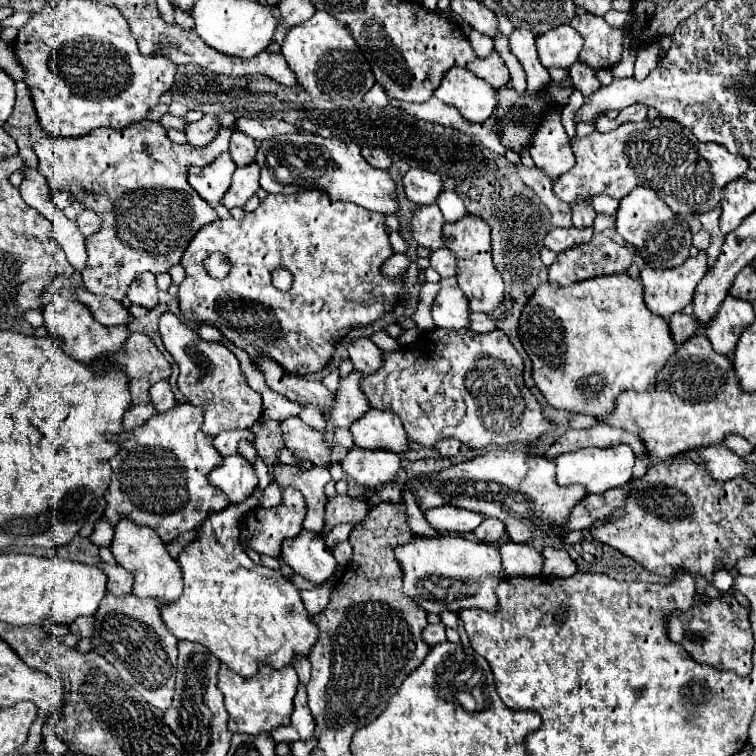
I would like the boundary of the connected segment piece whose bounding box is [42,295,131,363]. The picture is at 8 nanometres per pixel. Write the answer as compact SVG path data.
M53 295L53 299L49 301L42 309L44 326L49 335L55 335L63 341L63 349L65 353L69 353L73 359L81 361L81 363L91 363L93 359L105 357L105 355L113 355L119 353L127 341L127 337L131 335L127 325L115 325L115 327L105 327L99 321L93 319L93 315L89 313L89 309L79 303L73 297L63 297L63 295Z

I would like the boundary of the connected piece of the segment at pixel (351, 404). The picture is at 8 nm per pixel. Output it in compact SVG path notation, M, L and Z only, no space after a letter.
M357 371L341 379L339 393L337 393L337 405L333 405L333 409L329 411L323 411L335 427L349 429L351 423L361 419L371 409L369 399L359 387L359 381L361 381L361 373Z

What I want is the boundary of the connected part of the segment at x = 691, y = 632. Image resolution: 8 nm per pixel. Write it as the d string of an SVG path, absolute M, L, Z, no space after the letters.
M725 593L719 599L709 599L709 603L695 603L695 607L687 613L675 613L669 617L667 633L669 639L683 645L697 663L707 663L721 671L733 671L739 677L751 673L753 633L749 625L749 609L741 607L733 593Z

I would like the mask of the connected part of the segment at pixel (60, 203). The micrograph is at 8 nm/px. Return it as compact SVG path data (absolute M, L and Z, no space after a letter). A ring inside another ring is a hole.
M51 191L51 199L53 199L57 209L65 209L65 207L69 207L73 203L73 197L69 193L65 193L65 191Z

